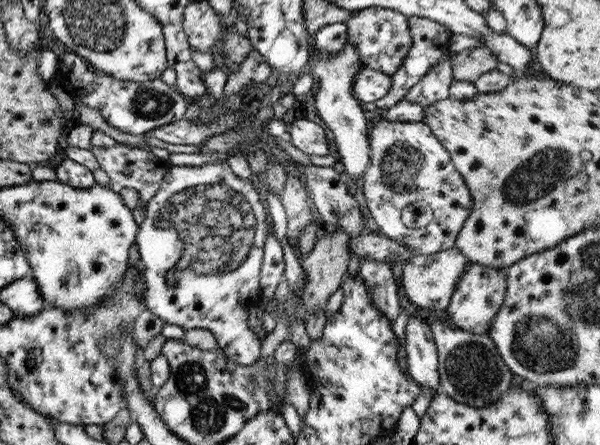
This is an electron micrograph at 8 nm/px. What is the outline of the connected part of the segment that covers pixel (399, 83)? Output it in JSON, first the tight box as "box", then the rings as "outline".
{"box":[375,16,452,108],"outline":[[[417,16],[407,17],[408,32],[411,38],[411,46],[405,54],[405,59],[402,64],[397,68],[393,75],[389,75],[391,82],[387,94],[375,100],[377,108],[389,108],[396,102],[399,102],[421,77],[423,77],[436,63],[445,61],[448,57],[452,56],[449,50],[450,37],[452,33],[441,24],[428,20],[427,18],[418,18]]]}

